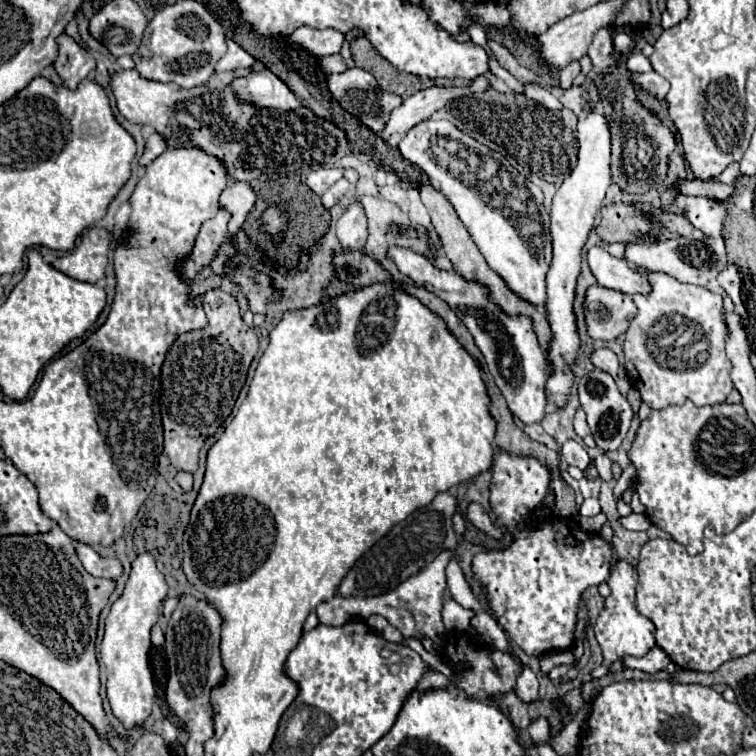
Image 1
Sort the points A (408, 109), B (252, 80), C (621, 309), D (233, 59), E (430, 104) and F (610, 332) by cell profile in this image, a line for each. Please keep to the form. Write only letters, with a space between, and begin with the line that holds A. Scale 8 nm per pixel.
A E
B
C F
D

